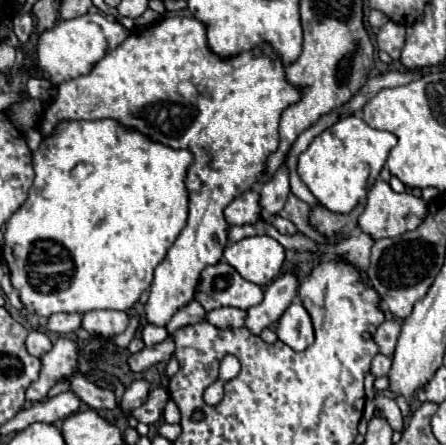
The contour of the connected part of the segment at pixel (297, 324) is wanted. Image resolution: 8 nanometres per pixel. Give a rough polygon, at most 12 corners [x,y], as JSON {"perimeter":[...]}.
{"perimeter":[[293,302],[277,322],[277,338],[293,350],[313,344],[311,316]]}

